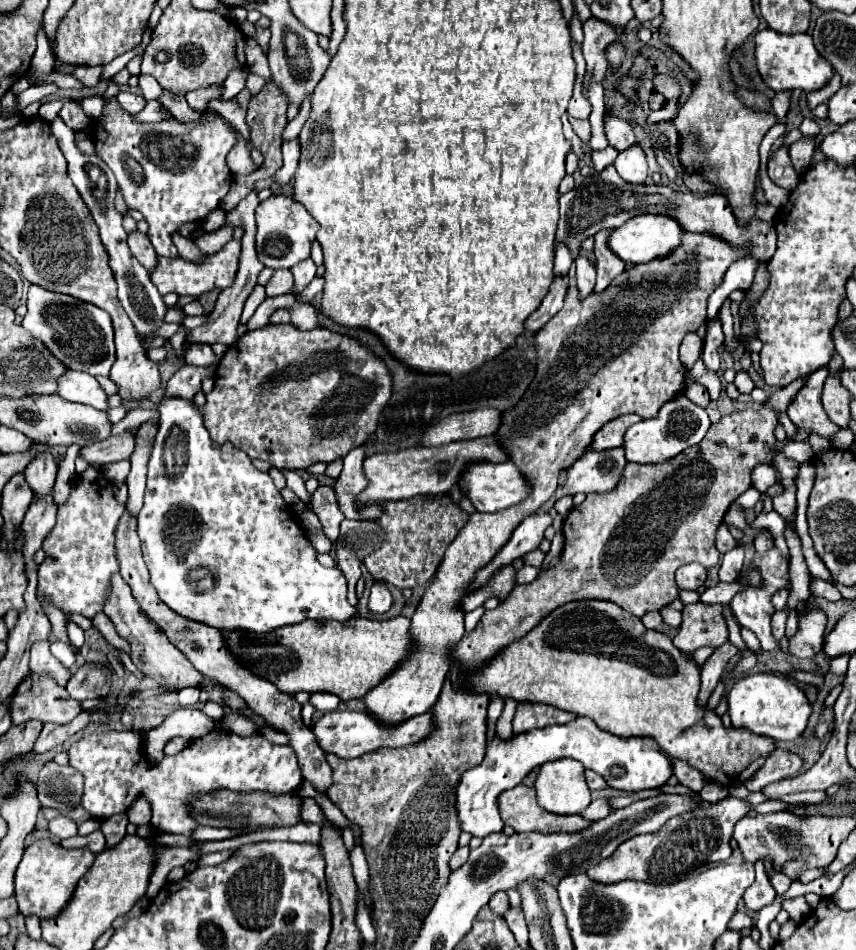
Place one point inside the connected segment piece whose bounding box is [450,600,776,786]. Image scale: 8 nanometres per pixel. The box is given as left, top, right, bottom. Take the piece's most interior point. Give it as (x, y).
(589, 657)

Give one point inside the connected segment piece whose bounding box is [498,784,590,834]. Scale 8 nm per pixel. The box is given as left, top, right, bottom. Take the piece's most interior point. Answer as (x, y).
(518, 806)

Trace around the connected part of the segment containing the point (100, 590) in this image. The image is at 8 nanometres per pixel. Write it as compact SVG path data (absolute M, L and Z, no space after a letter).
M94 466L76 478L68 502L58 508L58 522L42 546L46 560L38 568L38 590L60 606L64 614L78 612L86 618L94 618L102 612L110 576L118 572L114 530L122 512L124 506L116 502L112 484L104 478L102 470Z

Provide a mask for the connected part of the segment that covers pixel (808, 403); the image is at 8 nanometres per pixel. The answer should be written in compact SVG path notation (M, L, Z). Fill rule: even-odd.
M820 368L812 376L808 376L806 384L794 396L794 400L792 400L792 404L788 406L786 412L796 426L808 428L814 434L830 438L840 428L836 428L836 424L832 424L832 420L828 420L828 416L822 408L820 396L822 396L826 376L828 376L828 368Z

